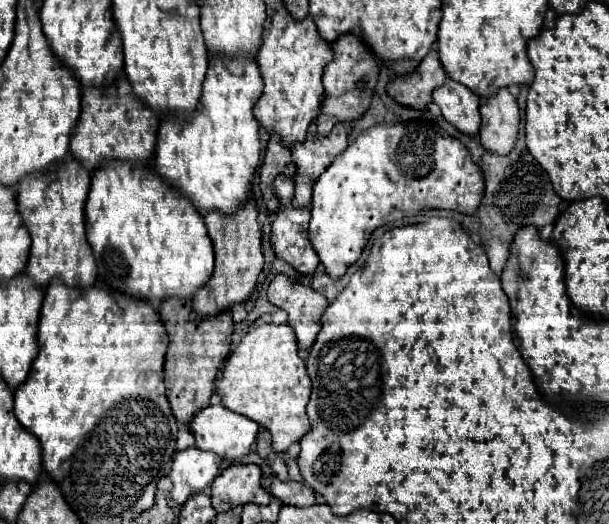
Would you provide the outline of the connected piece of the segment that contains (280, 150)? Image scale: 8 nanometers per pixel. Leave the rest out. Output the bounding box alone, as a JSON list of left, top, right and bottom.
[260,135,296,213]

